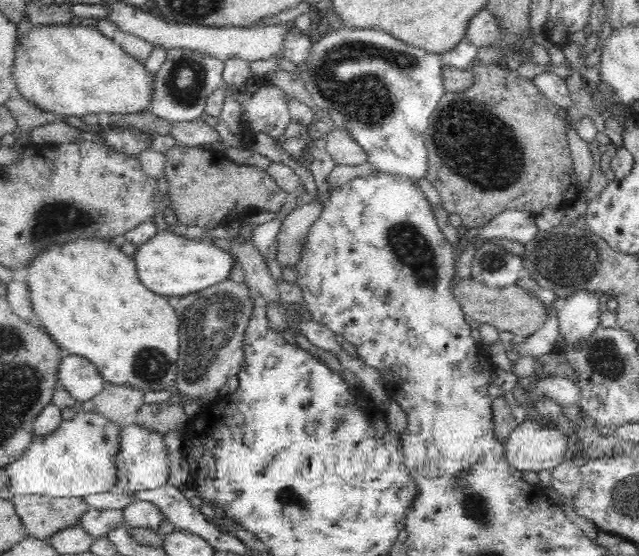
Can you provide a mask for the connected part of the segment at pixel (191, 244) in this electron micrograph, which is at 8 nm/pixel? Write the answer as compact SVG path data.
M158 232L144 245L137 246L133 258L139 278L148 289L164 296L182 297L230 280L232 269L236 267L236 258L232 254L207 238L186 239L173 232Z

